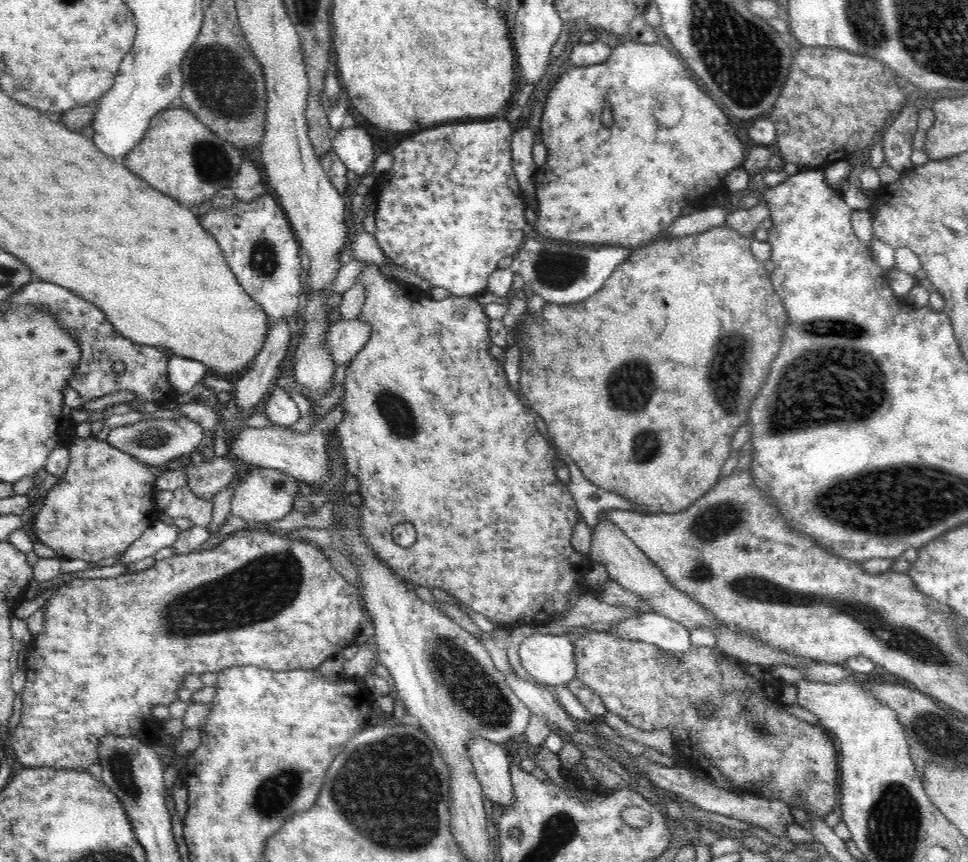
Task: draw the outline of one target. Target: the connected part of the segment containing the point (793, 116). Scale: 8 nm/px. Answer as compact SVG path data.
M804 46L793 57L788 78L770 111L769 119L775 124L778 152L786 162L797 164L799 172L826 168L836 161L848 161L856 152L868 152L874 136L887 126L886 120L905 106L906 94L904 87L896 83L894 70L878 59L831 47Z

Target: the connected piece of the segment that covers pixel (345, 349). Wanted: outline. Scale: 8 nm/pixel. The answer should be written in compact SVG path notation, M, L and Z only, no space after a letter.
M358 316L352 318L352 320L332 322L325 334L325 346L327 346L335 366L347 365L362 350L362 347L368 342L370 335L371 326Z

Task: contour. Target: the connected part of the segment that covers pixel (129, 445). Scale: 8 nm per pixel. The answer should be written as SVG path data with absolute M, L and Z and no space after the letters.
M185 417L179 420L142 420L130 426L112 428L106 440L112 447L123 451L148 467L168 467L175 458L188 455L195 449L201 449L207 442L202 426Z

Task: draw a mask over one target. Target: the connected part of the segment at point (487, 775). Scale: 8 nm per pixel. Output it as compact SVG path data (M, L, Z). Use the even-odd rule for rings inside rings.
M472 735L467 740L467 751L483 794L493 802L498 811L511 805L514 800L511 781L513 761L506 747L496 745L480 735Z

